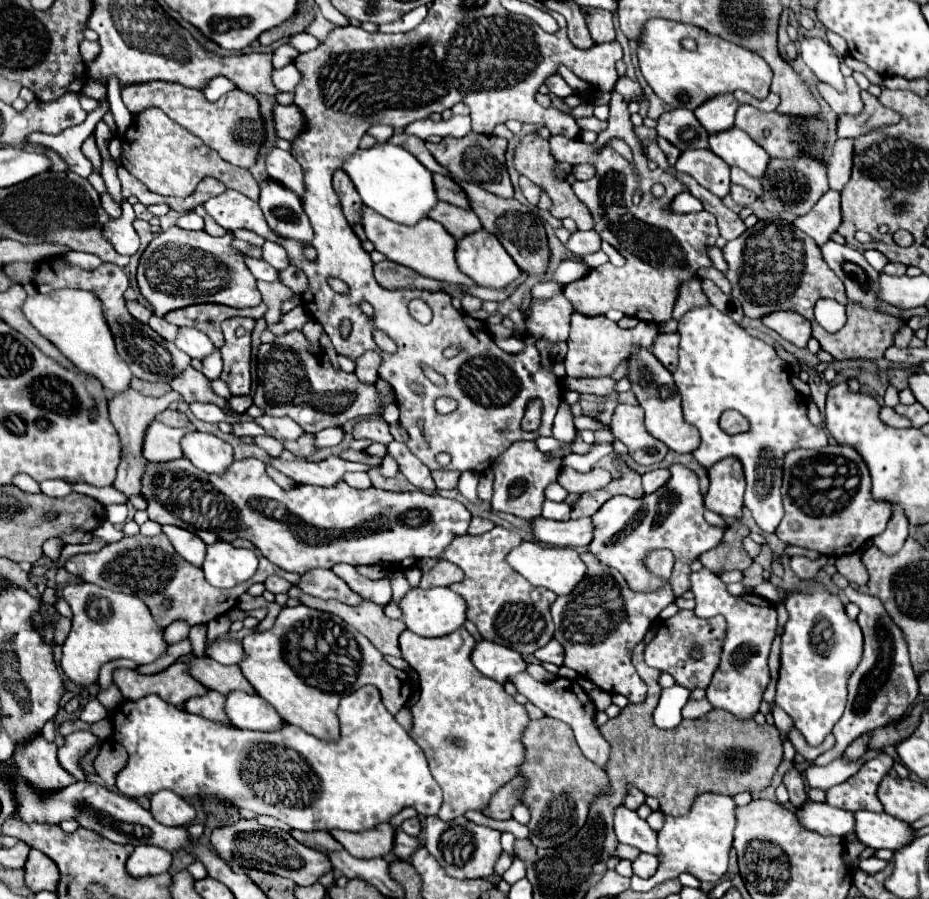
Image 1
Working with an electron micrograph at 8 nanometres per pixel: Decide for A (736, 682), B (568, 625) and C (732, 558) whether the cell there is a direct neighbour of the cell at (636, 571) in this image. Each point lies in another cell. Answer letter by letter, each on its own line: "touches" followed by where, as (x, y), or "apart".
A: touches (690, 581)
B: touches (645, 567)
C: touches (716, 545)

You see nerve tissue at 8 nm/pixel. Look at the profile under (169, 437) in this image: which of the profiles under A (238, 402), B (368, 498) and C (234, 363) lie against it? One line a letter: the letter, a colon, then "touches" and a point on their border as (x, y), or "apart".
A: apart
B: touches (162, 461)
C: apart

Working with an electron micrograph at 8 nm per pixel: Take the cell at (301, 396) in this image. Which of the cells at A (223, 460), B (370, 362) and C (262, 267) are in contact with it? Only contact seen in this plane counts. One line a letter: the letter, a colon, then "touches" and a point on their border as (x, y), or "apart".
A: apart
B: touches (361, 380)
C: apart

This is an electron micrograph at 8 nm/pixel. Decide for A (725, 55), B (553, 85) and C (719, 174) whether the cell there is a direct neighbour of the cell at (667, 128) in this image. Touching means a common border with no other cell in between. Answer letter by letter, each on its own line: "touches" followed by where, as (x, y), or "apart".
A: touches (683, 108)
B: apart
C: touches (694, 149)

